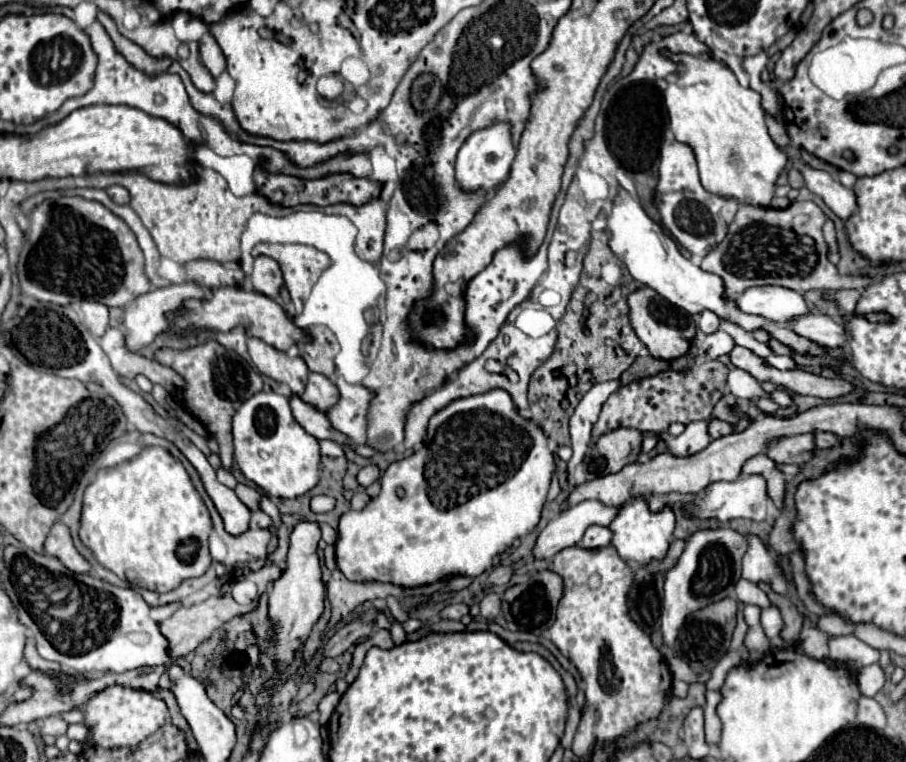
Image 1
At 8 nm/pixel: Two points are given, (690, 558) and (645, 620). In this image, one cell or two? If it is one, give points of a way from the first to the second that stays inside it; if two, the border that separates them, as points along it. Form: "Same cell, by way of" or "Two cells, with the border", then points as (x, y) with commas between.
Two cells, with the border (661, 631), (662, 602), (664, 601), (664, 580), (666, 579), (667, 571), (669, 571), (671, 567)

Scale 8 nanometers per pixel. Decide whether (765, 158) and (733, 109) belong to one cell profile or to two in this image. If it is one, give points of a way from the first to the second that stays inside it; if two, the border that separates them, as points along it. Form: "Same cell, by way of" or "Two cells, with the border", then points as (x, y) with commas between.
Same cell, by way of (759, 131)

